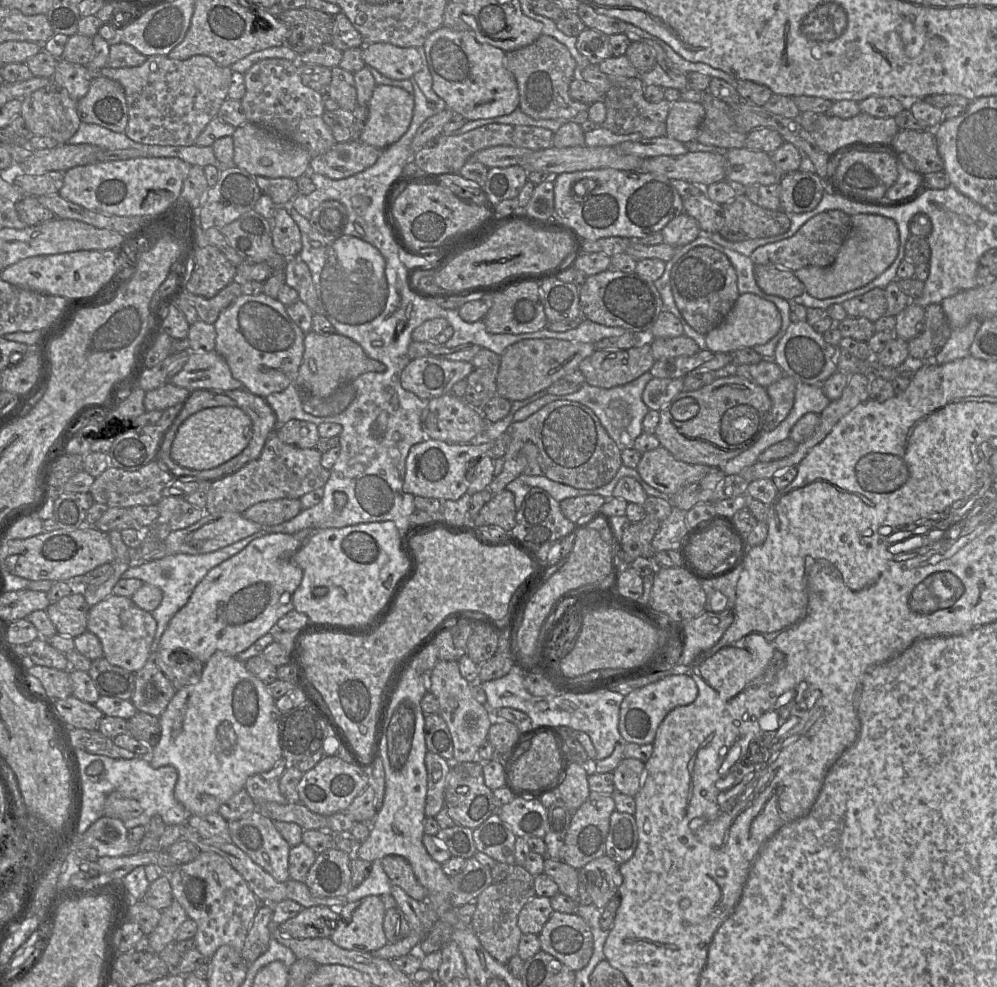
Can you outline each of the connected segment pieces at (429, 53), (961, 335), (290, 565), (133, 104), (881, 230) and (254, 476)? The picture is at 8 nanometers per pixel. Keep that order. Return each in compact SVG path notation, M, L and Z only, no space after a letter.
M445 26L428 36L423 49L431 72L434 92L443 99L447 108L463 116L466 121L508 115L519 107L518 86L515 76L506 66L505 51L478 42L468 32L453 31Z
M975 317L966 326L952 329L948 341L934 357L933 361L937 364L945 364L969 356L970 346L981 325L981 321L981 318Z
M268 533L253 539L239 553L212 568L195 587L188 602L169 621L169 624L160 639L159 648L166 650L184 650L195 656L203 664L205 664L216 652L223 652L227 655L236 657L238 654L249 648L259 638L268 633L280 618L294 609L293 593L301 583L302 569L293 562L293 555L301 545L300 541L294 535L286 533Z
M153 55L134 67L111 68L105 66L102 76L118 81L124 89L128 108L128 124L125 134L133 141L146 145L191 146L205 126L217 116L220 106L228 98L232 70L217 64L212 58L195 55L175 60L168 55Z
M856 214L851 216L850 232L831 266L807 266L794 274L812 297L832 298L863 287L877 278L894 262L898 250L899 230L893 219L878 214Z
M276 430L267 437L260 456L233 474L210 483L206 489L205 509L210 514L242 513L249 507L268 500L299 499L317 488L323 488L330 472L321 465L322 453L316 448L298 448L282 442Z

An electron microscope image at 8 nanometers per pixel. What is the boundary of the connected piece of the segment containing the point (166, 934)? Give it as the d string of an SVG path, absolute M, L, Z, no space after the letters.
M175 899L161 911L161 918L153 932L148 936L150 950L158 955L170 943L175 942L175 934L188 916Z

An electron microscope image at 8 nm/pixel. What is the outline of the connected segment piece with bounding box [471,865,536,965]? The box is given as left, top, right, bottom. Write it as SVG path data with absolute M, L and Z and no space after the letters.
M513 865L511 873L503 881L491 884L477 897L471 928L483 948L499 963L507 965L508 961L518 954L518 946L523 934L518 927L518 916L522 907L535 896L534 876L522 866Z

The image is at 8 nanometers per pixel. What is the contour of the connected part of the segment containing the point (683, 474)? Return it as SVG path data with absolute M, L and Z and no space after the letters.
M659 446L642 453L636 470L648 485L669 497L701 480L712 469L707 465L681 462Z

